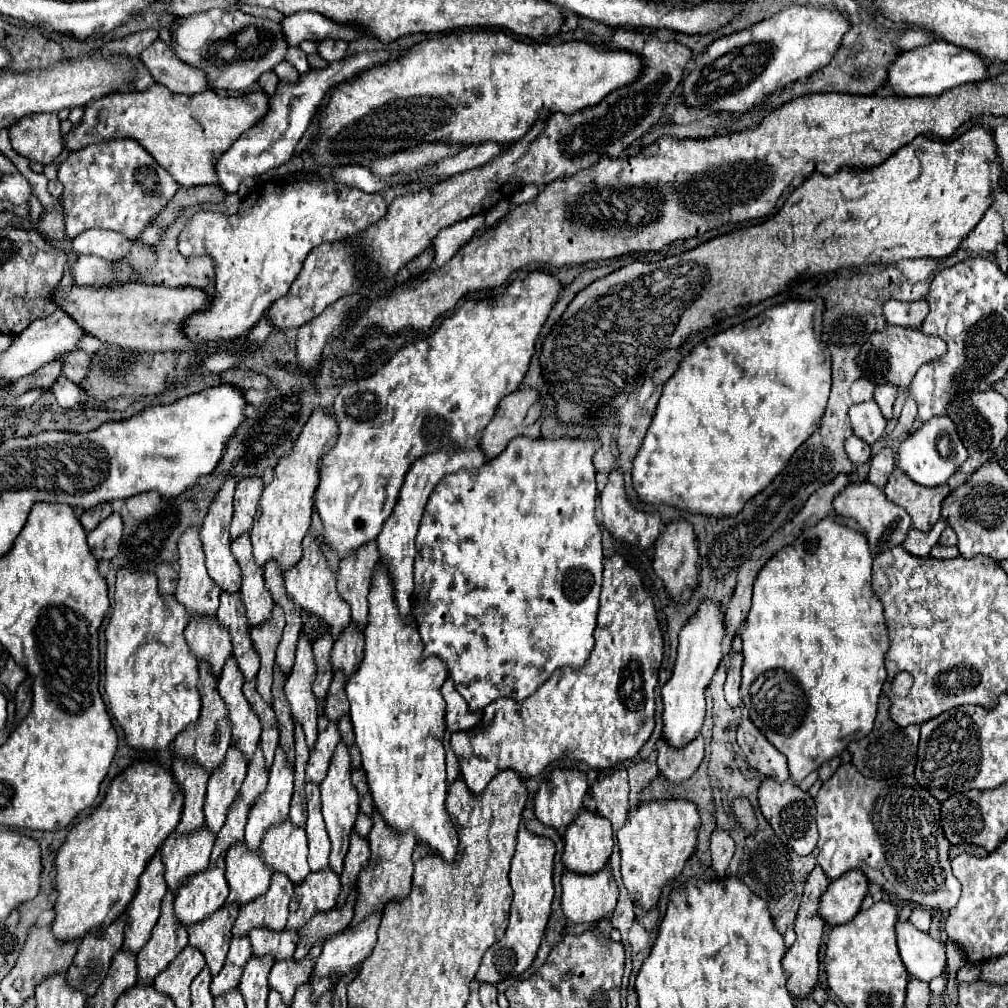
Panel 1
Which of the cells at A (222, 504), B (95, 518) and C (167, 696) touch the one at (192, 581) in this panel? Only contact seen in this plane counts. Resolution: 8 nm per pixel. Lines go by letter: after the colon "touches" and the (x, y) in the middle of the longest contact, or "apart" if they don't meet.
A: touches (205, 562)
B: apart
C: touches (182, 605)

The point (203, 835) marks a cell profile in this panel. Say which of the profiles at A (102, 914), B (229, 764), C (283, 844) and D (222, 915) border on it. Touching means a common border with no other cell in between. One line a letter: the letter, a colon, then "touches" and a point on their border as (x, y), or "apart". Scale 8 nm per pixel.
A: touches (166, 837)
B: touches (210, 829)
C: apart
D: apart

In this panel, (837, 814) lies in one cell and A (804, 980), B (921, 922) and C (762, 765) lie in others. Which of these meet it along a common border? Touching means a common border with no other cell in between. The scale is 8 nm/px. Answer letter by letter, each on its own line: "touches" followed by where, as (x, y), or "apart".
A: touches (824, 872)
B: touches (924, 906)
C: apart

